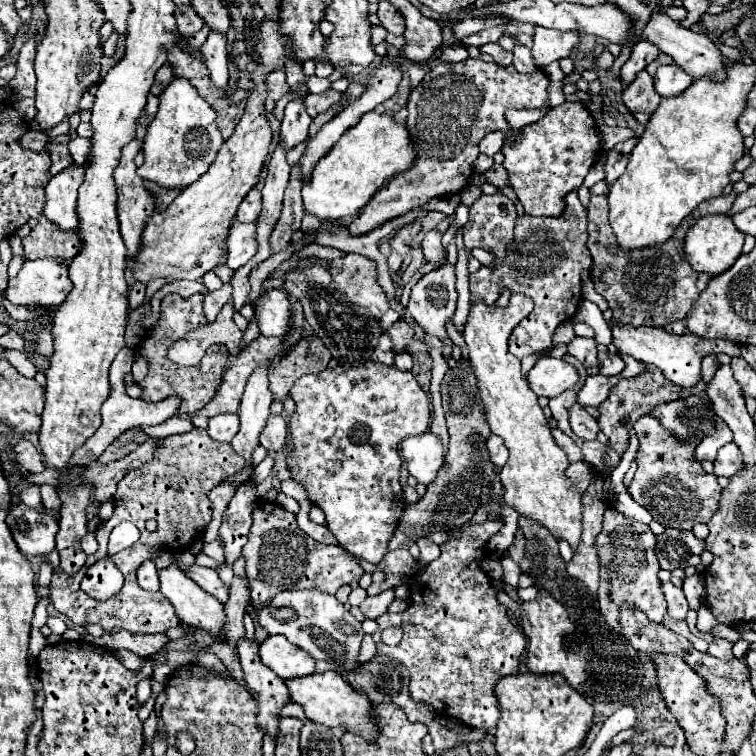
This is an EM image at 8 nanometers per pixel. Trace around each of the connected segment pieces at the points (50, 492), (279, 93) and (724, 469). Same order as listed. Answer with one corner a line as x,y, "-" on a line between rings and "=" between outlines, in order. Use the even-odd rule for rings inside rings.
44,484
44,486
40,486
40,494
42,494
42,504
48,508
48,510
58,510
60,508
60,502
56,502
56,490
54,490
54,486
48,486
48,484
=
270,72
266,78
266,88
268,88
268,96
266,96
266,112
272,114
274,104
282,98
285,94
289,93
289,86
286,84
285,72
=
734,442
726,444
724,448
720,448
720,452
716,456
716,462
714,462
714,474
732,478
742,470
744,470
744,462
742,462
740,448

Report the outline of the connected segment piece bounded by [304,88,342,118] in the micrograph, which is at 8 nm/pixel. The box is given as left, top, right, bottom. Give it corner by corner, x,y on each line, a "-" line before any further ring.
330,88
330,90
322,92
322,94
308,94
308,96
304,98
306,112
308,112
312,118
316,118
320,112
326,112
330,106
334,106
336,102
340,102
340,98
342,98
342,92
338,92
338,90
334,90
334,88

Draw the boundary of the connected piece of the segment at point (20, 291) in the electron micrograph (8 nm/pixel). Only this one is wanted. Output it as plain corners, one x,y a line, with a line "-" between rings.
26,260
18,276
8,280
6,298
20,306
58,306
70,290
66,260

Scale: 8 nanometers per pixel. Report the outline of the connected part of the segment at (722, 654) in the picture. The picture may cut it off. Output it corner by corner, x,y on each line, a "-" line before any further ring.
716,638
716,640
710,644
708,654
716,656
716,658
720,658
720,660
724,660
724,662
728,662
728,660
734,658
734,656
732,656
732,642
728,642
728,640
724,640
724,638

